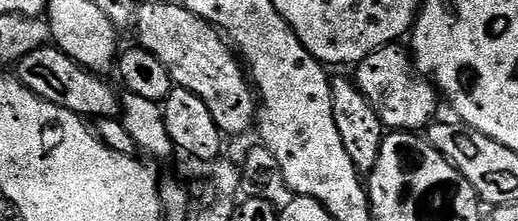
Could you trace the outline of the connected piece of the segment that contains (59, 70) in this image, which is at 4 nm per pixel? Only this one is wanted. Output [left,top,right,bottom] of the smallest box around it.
[18,45,122,119]

